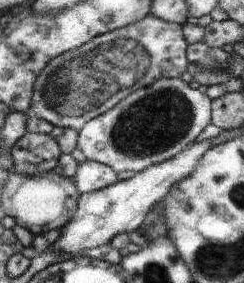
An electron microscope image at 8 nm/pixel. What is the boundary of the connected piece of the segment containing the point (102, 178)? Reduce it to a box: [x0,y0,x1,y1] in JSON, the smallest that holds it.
[73,159,118,194]

